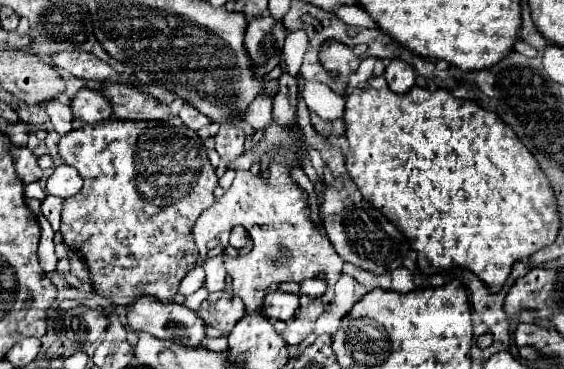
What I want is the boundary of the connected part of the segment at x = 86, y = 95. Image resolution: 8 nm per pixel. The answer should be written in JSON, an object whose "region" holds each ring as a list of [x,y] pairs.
{"region":[[[81,89],[73,99],[71,111],[75,119],[83,123],[99,123],[113,117],[111,101],[101,91],[93,89]]]}

